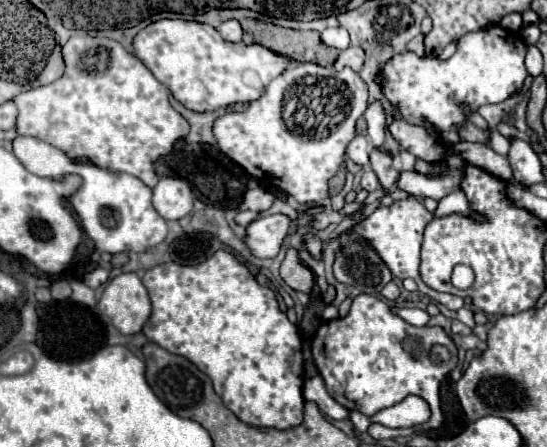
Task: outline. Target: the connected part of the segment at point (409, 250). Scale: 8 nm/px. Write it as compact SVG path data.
M407 198L407 200L397 200L391 208L379 206L367 220L359 222L353 228L353 236L355 238L365 238L371 242L371 246L379 252L379 256L383 258L383 262L389 266L389 270L393 272L393 276L405 280L405 278L413 278L419 286L419 292L431 296L433 300L437 300L439 304L447 306L449 310L459 310L463 308L463 300L459 296L453 294L445 294L445 292L435 292L429 286L425 286L425 282L419 276L419 248L423 242L423 230L425 226L433 220L433 212L429 212L423 202L419 202L417 198Z

